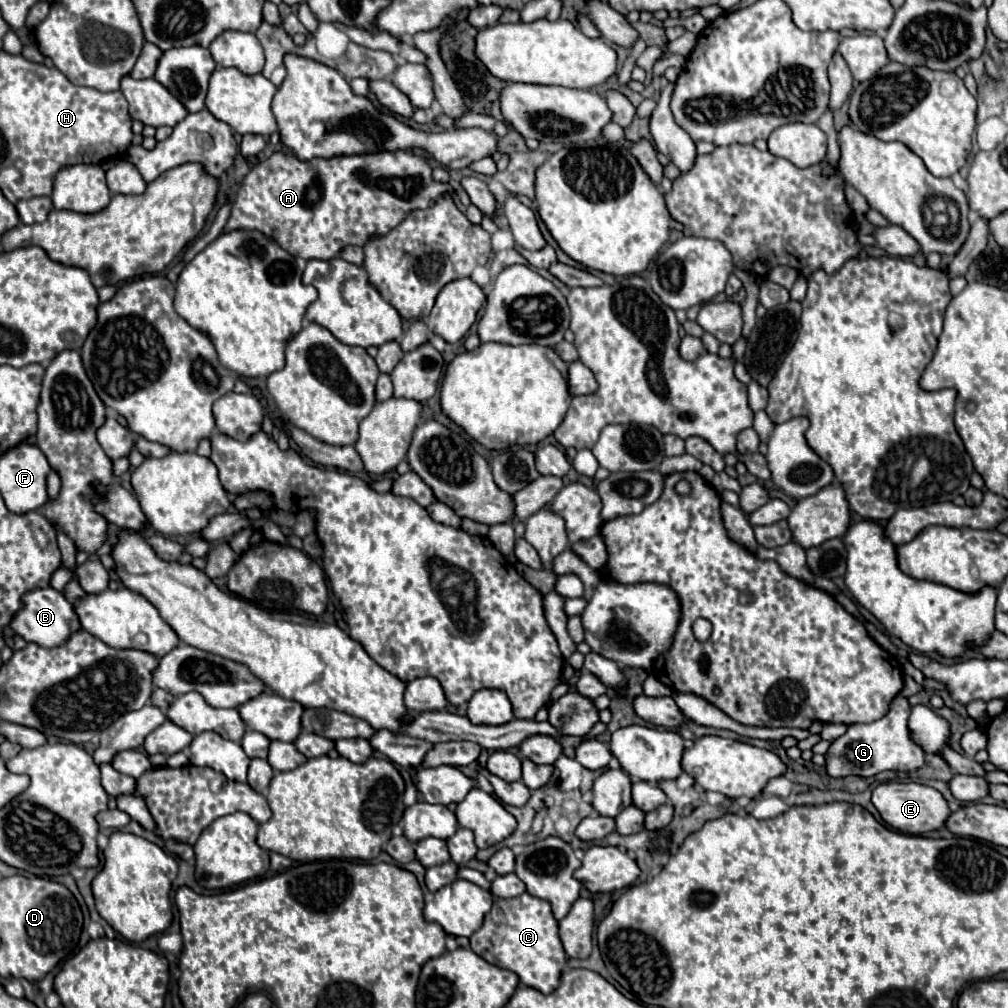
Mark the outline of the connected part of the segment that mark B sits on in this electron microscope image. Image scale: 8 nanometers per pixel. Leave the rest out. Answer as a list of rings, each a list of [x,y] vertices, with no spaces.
[[[53,587],[35,589],[35,591],[25,593],[23,603],[25,603],[25,607],[15,613],[15,617],[11,621],[11,629],[17,635],[21,635],[25,641],[51,649],[55,645],[63,645],[63,641],[67,641],[67,637],[71,637],[71,633],[77,633],[83,629],[77,613],[75,613],[75,607],[65,599],[63,593],[55,591]]]

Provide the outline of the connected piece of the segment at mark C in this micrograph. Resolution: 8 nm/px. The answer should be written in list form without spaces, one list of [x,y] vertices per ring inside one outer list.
[[[523,893],[513,899],[495,899],[485,923],[471,937],[471,949],[485,961],[517,973],[519,981],[541,993],[551,993],[559,985],[567,955],[557,935],[557,921],[551,915],[551,905],[543,899]]]

